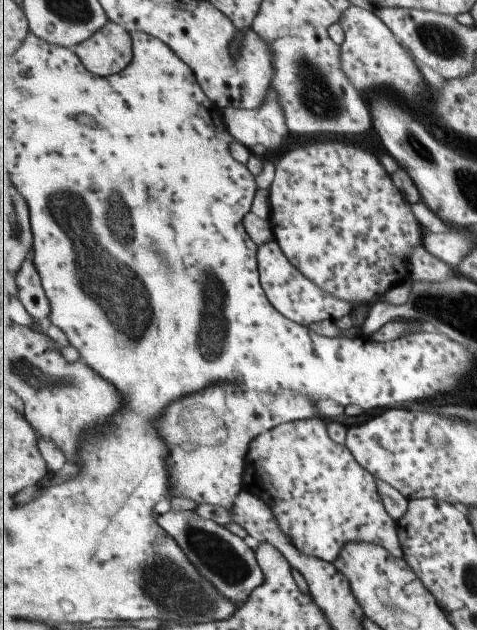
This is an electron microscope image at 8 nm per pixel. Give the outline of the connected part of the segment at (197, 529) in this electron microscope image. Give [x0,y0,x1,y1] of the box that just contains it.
[156,497,265,605]

